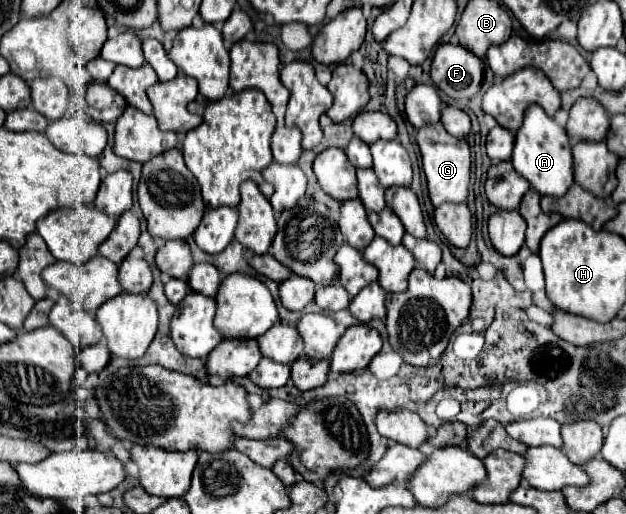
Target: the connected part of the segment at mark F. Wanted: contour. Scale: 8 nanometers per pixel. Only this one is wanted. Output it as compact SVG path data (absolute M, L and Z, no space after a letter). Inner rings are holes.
M441 44L433 56L431 80L455 100L471 98L481 88L483 60L459 44Z

